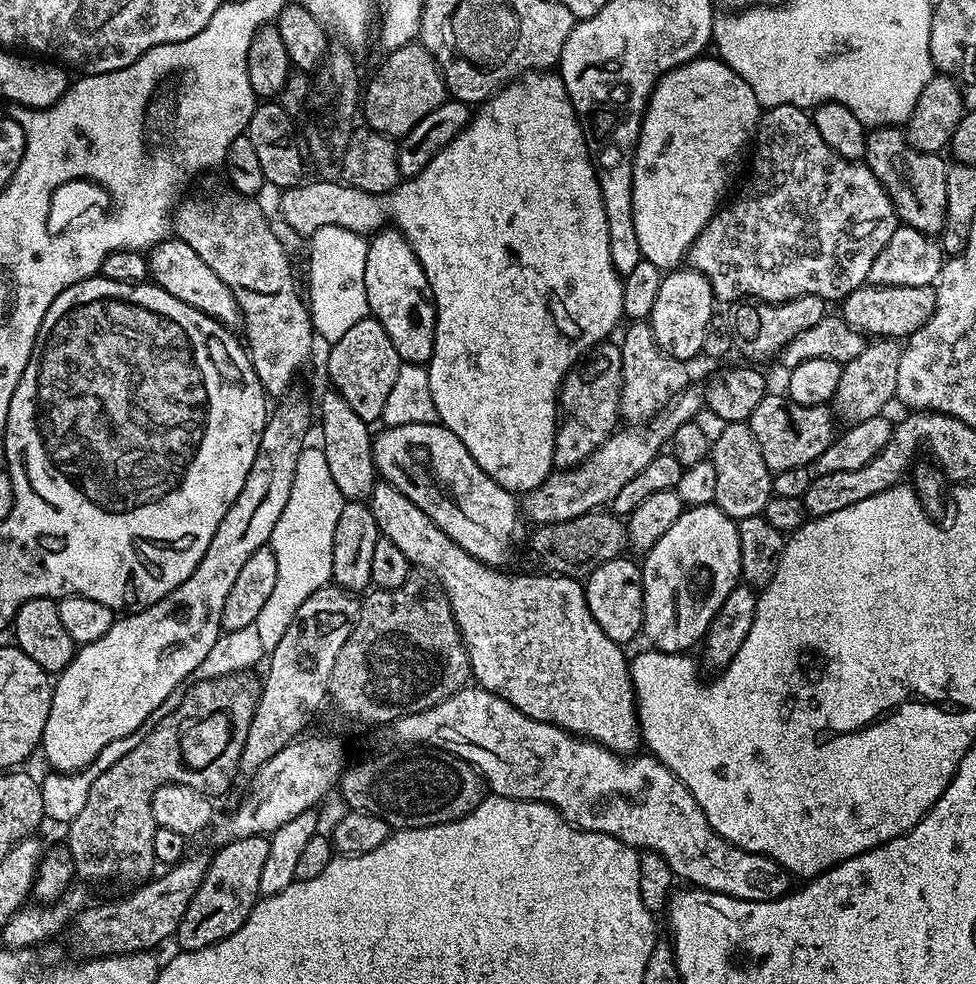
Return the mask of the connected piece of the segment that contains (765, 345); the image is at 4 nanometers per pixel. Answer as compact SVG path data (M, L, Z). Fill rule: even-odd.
M799 296L781 304L744 302L739 305L736 316L731 317L732 342L735 351L745 356L745 361L760 362L767 356L775 357L784 345L790 343L802 330L814 326L826 314L826 301L817 296Z

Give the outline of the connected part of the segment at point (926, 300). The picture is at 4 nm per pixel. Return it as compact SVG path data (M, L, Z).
M864 283L844 297L839 305L839 315L854 331L863 332L868 338L907 338L930 318L936 305L936 289L926 286L886 286Z

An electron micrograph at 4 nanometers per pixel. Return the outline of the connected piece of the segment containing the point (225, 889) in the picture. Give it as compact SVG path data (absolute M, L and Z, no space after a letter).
M267 835L230 840L220 846L216 854L214 853L211 857L205 877L202 878L197 893L190 898L189 906L186 908L185 914L182 915L176 931L175 943L180 943L179 947L183 951L193 952L199 948L222 942L227 936L234 934L234 930L238 930L238 926L242 926L242 922L246 922L250 910L255 906L257 900L261 899L258 881L262 879L262 866L266 863L269 854L270 846Z

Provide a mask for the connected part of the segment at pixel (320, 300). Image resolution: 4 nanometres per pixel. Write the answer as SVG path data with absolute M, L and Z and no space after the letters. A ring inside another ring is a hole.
M321 224L310 240L309 316L317 337L331 344L342 338L355 322L369 315L366 302L365 270L368 243L357 231L346 230L340 224Z

